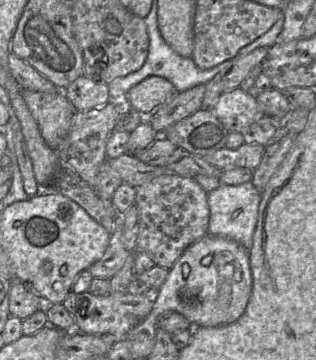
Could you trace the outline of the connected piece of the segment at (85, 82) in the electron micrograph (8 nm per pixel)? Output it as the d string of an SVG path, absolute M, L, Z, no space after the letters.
M84 75L72 82L64 91L77 111L101 107L110 101L108 84Z

